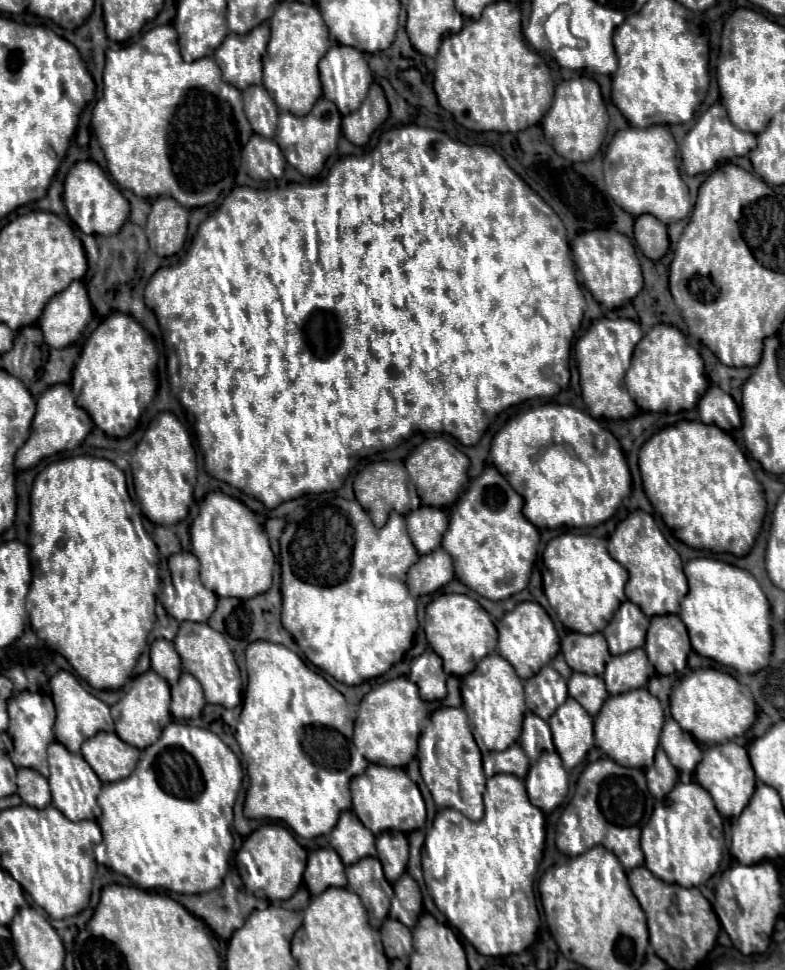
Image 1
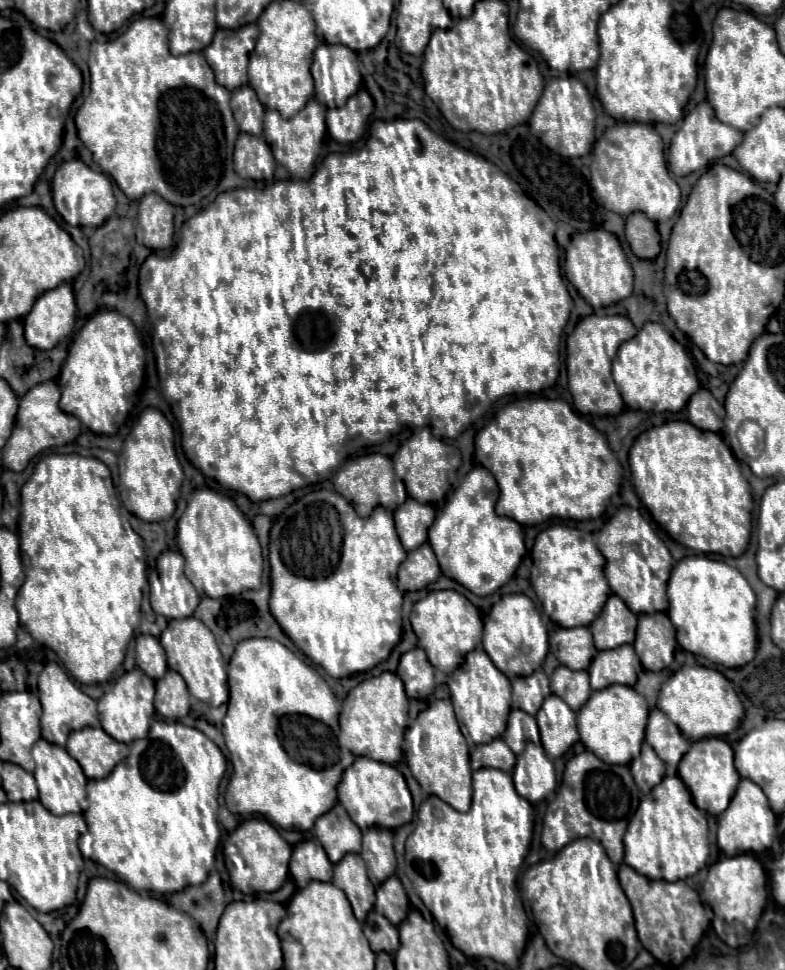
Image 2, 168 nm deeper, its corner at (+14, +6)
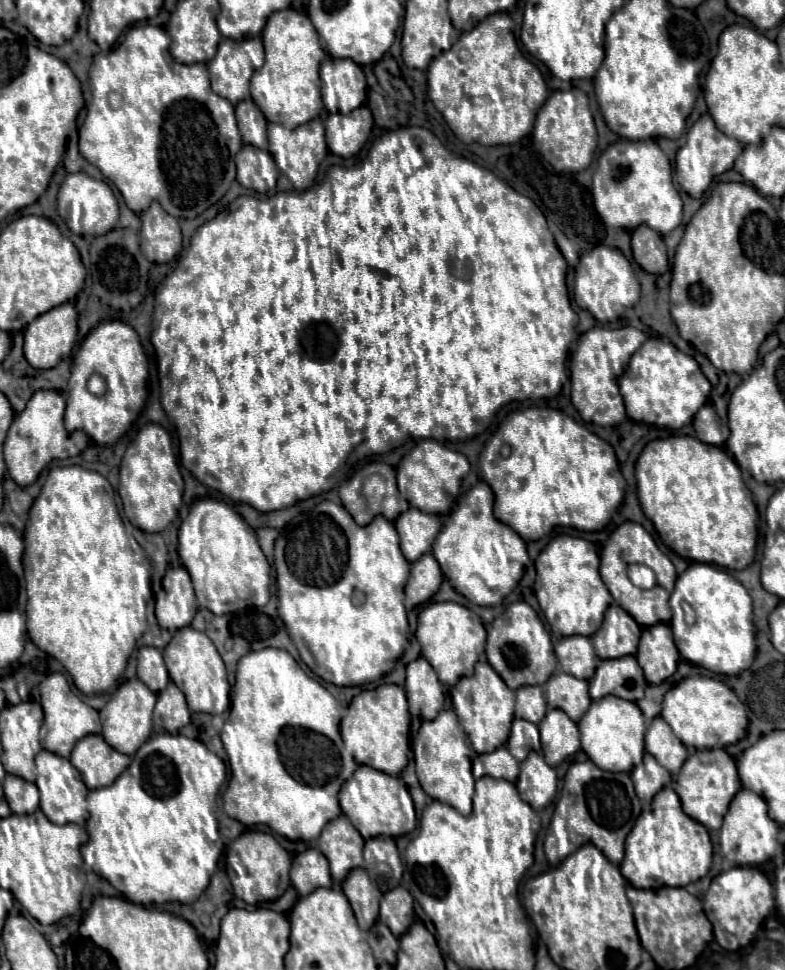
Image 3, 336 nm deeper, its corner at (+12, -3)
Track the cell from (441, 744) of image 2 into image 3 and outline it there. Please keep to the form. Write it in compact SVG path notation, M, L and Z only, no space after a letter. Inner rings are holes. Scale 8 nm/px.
M442 709L434 721L424 721L416 738L412 741L415 770L422 789L432 797L462 815L472 811L474 795L474 776L472 775L472 751L466 741L466 733L458 723L452 709Z

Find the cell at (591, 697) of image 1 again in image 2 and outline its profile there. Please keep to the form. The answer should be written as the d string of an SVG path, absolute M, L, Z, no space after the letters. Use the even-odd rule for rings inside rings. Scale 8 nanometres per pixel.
M558 666L554 670L554 674L550 676L550 690L552 694L564 698L564 702L568 702L574 712L578 712L592 694L588 674L584 670L568 670L566 666Z

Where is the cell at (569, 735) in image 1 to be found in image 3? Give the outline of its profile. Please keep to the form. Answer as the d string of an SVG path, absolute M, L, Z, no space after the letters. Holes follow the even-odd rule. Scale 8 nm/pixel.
M548 711L538 729L542 739L542 751L550 767L560 765L568 755L574 755L580 749L578 725L564 711Z

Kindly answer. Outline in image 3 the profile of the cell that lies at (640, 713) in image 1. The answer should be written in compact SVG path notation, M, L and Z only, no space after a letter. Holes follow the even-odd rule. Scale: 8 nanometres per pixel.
M606 697L592 701L590 711L578 721L582 749L590 757L590 761L598 763L604 771L632 771L638 763L642 763L644 757L644 733L646 723L644 715L638 709L636 703L618 699L618 697Z

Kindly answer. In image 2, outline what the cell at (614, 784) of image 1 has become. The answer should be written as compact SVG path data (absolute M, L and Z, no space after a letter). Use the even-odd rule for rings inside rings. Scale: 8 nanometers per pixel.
M586 750L568 760L562 779L556 797L549 804L543 820L543 846L546 846L548 852L558 852L568 842L590 836L604 846L608 858L618 866L624 860L622 836L626 832L628 818L632 818L640 800L640 792L632 780L630 768L600 762L600 758Z

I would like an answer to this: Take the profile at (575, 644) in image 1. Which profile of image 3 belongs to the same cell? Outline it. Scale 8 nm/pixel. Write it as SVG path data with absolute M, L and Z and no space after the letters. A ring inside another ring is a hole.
M582 635L564 637L556 645L556 659L564 673L586 681L592 679L598 665L598 657L594 655L594 645L590 637L582 637Z

